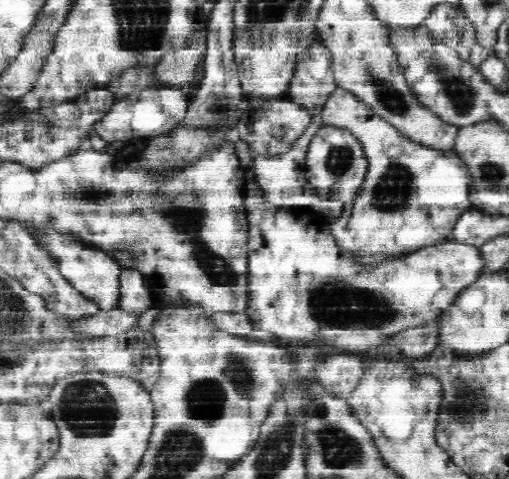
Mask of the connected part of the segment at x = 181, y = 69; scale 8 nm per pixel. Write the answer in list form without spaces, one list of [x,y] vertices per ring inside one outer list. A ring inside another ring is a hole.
[[[204,38],[196,40],[188,48],[176,48],[176,50],[172,48],[156,64],[156,72],[166,80],[166,83],[170,82],[171,87],[186,88],[182,84],[186,84],[192,78],[194,68],[200,62],[204,50],[206,50]]]

